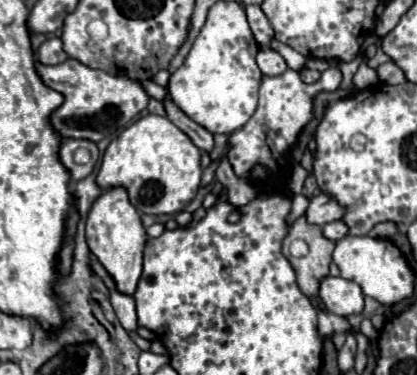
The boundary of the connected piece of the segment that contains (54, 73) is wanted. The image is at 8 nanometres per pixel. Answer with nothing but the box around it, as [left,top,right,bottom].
[35,59,149,143]

